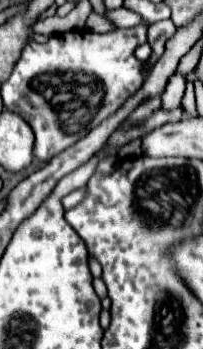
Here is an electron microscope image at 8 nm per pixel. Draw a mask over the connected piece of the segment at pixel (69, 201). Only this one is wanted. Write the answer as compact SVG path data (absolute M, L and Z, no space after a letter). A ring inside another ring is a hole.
M87 186L77 188L77 192L69 192L69 194L63 198L63 208L65 208L65 210L73 208L75 204L79 204L79 200L83 200L85 194L87 194Z

